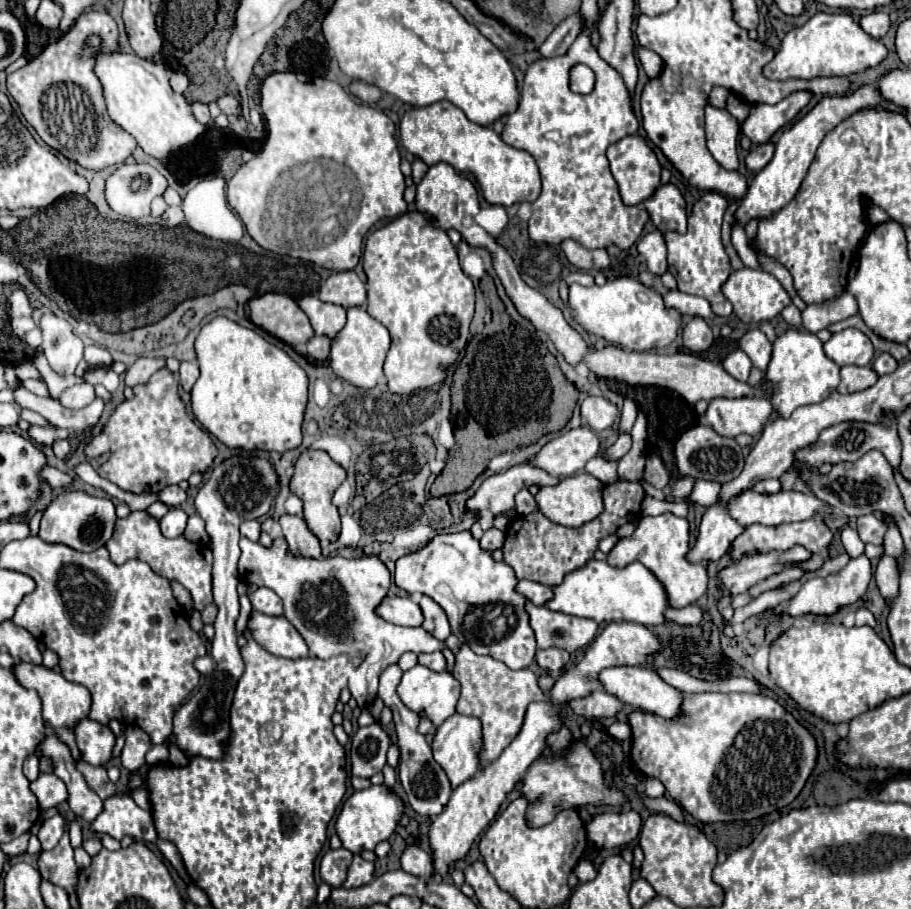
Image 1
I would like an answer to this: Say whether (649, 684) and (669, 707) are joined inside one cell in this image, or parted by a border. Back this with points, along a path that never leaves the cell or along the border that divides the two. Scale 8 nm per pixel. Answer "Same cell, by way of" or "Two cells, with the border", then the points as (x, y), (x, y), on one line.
Same cell, by way of (663, 695)

